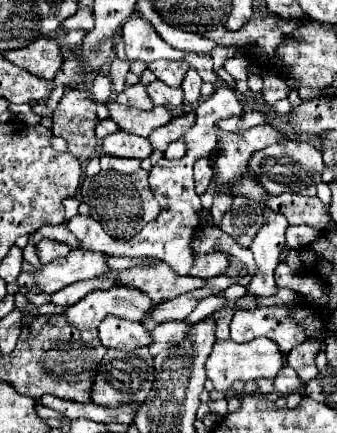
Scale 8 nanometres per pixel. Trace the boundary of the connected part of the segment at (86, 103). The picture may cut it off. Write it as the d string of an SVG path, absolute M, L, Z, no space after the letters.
M81 88L67 90L53 112L53 134L65 138L69 152L79 162L85 162L97 148L97 122L97 102L93 96Z

